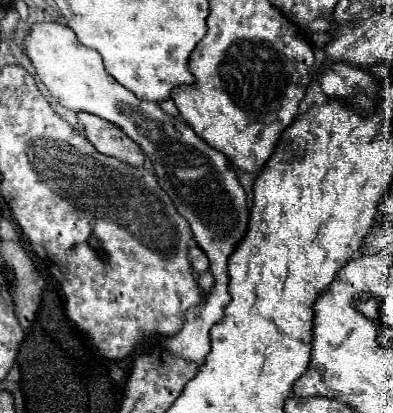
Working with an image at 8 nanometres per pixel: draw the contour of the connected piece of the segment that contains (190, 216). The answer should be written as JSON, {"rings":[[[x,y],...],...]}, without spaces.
{"rings":[[[48,21],[32,23],[24,37],[24,53],[32,61],[40,81],[60,105],[72,111],[88,111],[116,123],[130,139],[134,139],[142,147],[142,151],[154,163],[154,171],[162,189],[170,195],[180,215],[190,223],[198,247],[210,259],[210,271],[216,283],[206,301],[186,313],[186,323],[182,331],[172,337],[182,343],[164,339],[162,347],[174,357],[202,365],[202,361],[210,353],[210,329],[222,319],[224,309],[230,303],[226,261],[248,227],[246,193],[238,183],[236,173],[230,169],[226,155],[212,149],[180,117],[164,113],[158,103],[138,99],[136,95],[132,95],[132,91],[112,79],[102,65],[102,57],[94,49],[80,45],[76,33],[68,25]]]}

